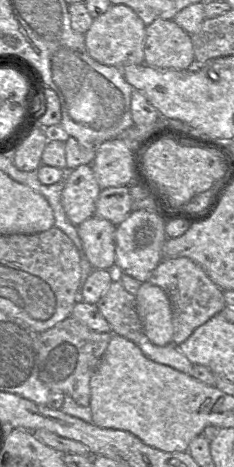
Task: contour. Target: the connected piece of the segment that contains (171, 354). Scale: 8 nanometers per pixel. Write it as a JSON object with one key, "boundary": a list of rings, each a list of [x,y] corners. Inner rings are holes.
{"boundary":[[[142,335],[136,345],[152,361],[190,375],[193,364],[173,343],[157,346],[152,344],[146,335]]]}

